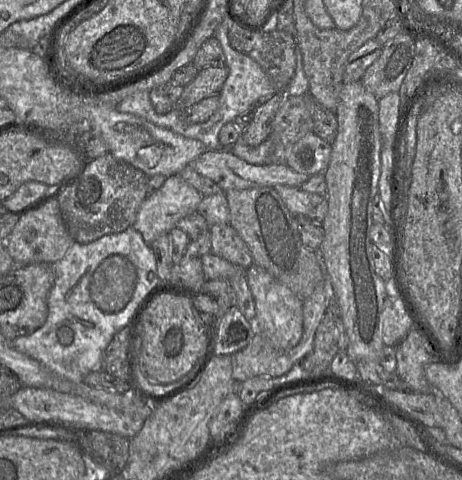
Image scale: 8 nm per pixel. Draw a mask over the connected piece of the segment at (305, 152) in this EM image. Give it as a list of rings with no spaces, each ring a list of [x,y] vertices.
[[[312,131],[291,146],[286,164],[296,172],[308,176],[325,173],[330,162],[331,149],[332,144]]]

